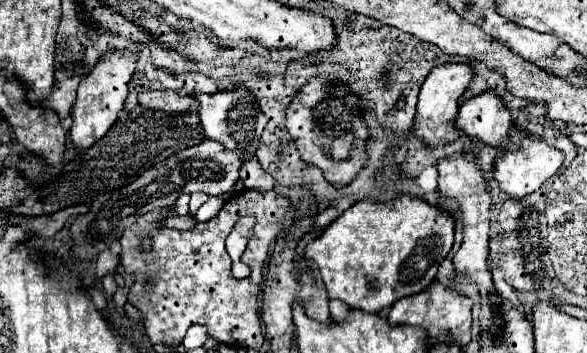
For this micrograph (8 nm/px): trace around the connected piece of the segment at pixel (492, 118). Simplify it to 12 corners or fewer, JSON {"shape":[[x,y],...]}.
{"shape":[[493,92],[459,108],[455,128],[509,148],[511,114]]}

